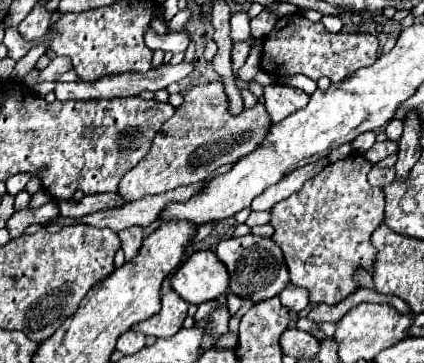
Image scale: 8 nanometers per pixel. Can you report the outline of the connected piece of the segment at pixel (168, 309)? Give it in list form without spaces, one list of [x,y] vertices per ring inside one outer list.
[[[175,291],[163,295],[161,311],[141,323],[135,323],[131,329],[141,331],[143,335],[153,335],[157,339],[171,339],[181,327],[187,317],[189,303],[185,303]]]

